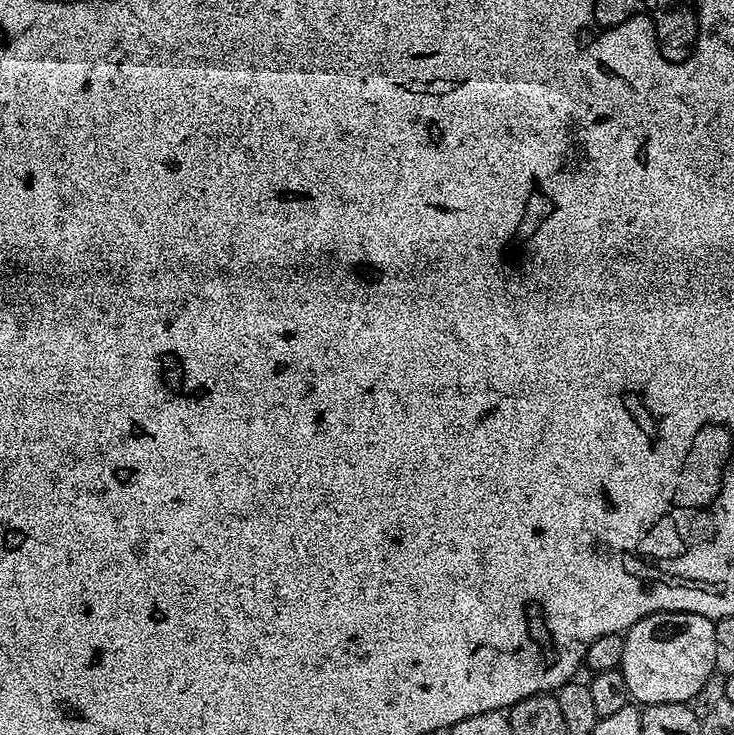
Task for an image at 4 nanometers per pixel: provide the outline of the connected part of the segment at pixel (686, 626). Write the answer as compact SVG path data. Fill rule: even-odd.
M656 612L642 618L624 636L624 649L619 669L624 673L629 697L641 705L682 704L691 701L713 673L717 671L716 621L697 612Z

